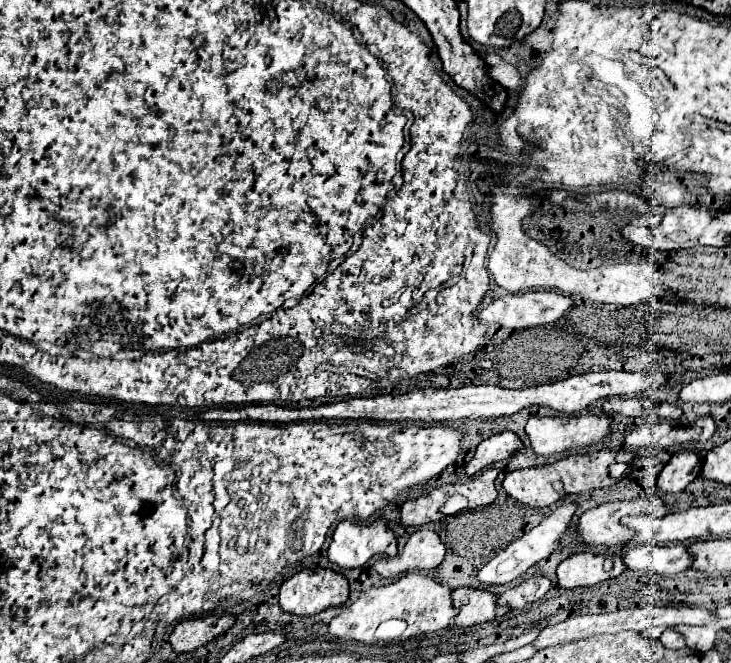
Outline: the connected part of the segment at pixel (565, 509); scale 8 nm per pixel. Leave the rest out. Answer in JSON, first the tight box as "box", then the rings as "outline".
{"box":[477,502,577,588],"outline":[[[571,502],[571,504],[561,504],[559,508],[555,508],[539,526],[535,526],[533,530],[529,530],[523,538],[511,542],[505,550],[501,550],[493,560],[489,560],[477,574],[479,582],[483,584],[483,588],[489,588],[489,586],[503,586],[503,584],[509,584],[513,580],[517,580],[519,576],[523,576],[533,564],[537,564],[539,560],[547,558],[555,548],[557,548],[557,542],[561,540],[563,532],[567,530],[569,526],[569,520],[571,516],[575,514],[577,506]]]}

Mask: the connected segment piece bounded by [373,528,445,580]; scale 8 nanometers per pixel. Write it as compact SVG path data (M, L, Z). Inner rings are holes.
M419 528L415 530L403 550L395 558L381 558L373 564L375 572L381 578L395 580L411 570L433 570L445 558L445 544L437 532Z

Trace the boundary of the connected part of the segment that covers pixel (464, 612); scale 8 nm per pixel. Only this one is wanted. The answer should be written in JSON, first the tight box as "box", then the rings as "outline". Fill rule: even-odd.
{"box":[453,588,507,628],"outline":[[[457,588],[453,590],[453,602],[459,606],[459,614],[455,616],[453,628],[471,628],[475,624],[499,620],[507,608],[497,606],[497,596],[487,590],[473,590],[473,588]],[[467,598],[467,602],[463,602]]]}

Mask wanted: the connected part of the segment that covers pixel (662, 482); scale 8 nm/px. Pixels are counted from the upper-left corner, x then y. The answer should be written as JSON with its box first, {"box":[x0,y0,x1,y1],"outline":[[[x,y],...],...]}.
{"box":[657,452,701,494],"outline":[[[677,452],[663,472],[659,474],[657,486],[665,494],[681,494],[697,476],[701,470],[701,456],[695,452]]]}

